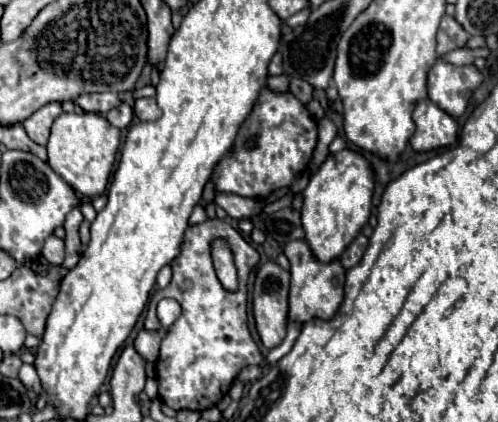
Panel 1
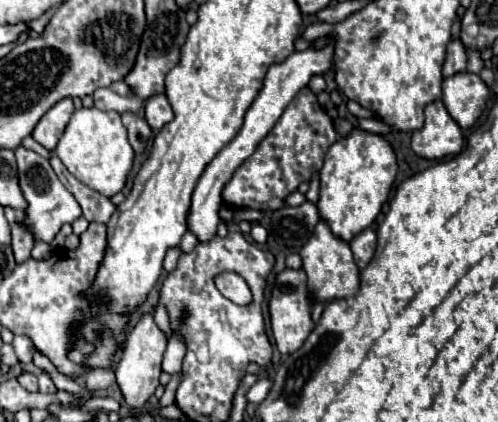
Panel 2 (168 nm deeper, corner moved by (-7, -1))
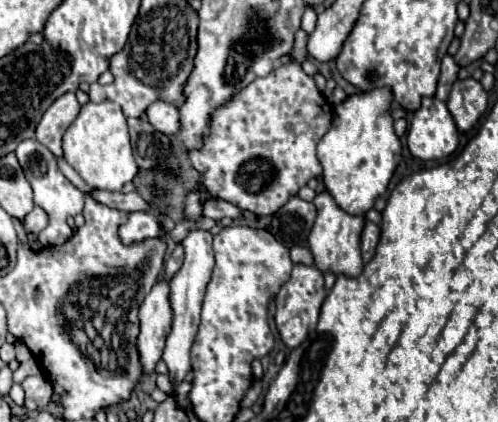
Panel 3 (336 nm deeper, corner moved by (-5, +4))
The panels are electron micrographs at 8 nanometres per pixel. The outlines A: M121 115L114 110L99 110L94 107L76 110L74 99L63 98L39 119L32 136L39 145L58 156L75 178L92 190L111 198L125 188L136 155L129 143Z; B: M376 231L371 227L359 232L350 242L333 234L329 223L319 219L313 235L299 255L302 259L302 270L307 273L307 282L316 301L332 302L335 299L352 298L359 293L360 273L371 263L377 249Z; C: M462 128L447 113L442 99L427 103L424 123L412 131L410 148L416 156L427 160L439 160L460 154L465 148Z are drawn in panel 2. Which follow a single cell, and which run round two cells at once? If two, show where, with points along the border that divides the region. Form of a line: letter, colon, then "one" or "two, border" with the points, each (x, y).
A: two, border (76, 110), (70, 116), (53, 152)
B: two, border (350, 242), (349, 246), (353, 259), (361, 271)
C: one

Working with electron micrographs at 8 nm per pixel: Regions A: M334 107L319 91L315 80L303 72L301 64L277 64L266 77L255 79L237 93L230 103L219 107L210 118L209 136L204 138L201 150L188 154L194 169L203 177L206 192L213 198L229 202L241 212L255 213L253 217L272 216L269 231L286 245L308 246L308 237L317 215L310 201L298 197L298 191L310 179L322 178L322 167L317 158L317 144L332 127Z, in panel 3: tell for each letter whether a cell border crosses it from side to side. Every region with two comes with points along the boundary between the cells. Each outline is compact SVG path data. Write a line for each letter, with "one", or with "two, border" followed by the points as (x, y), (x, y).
A: two, border (297, 196), (291, 196), (271, 215)

